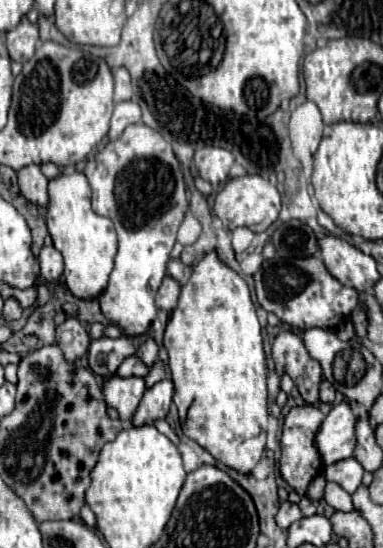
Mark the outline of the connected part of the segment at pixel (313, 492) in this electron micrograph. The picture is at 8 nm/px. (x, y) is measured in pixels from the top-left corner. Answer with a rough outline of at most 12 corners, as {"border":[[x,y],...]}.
{"border":[[321,473],[308,487],[307,496],[313,501],[324,496],[326,479]]}

